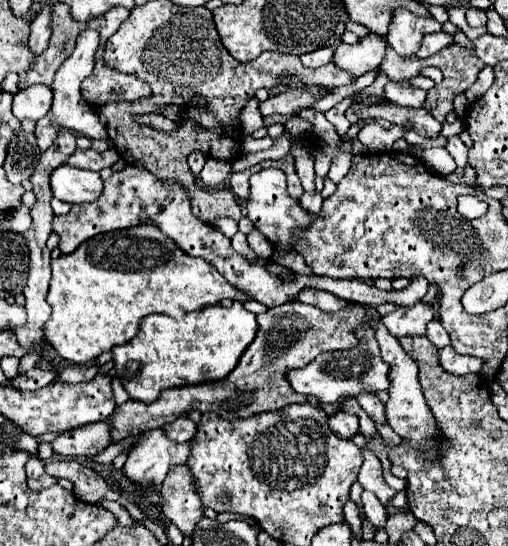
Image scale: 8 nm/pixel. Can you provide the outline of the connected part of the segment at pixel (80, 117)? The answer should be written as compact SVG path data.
M86 29L81 32L77 37L76 48L73 53L61 65L61 69L55 73L55 79L51 85L51 89L53 89L51 117L63 129L83 133L85 137L91 137L91 139L105 139L107 137L105 125L99 121L99 115L93 111L93 107L89 103L85 103L85 99L81 97L81 91L79 91L79 85L83 83L83 79L89 77L95 69L95 51L97 49L99 49L99 33L93 29Z

